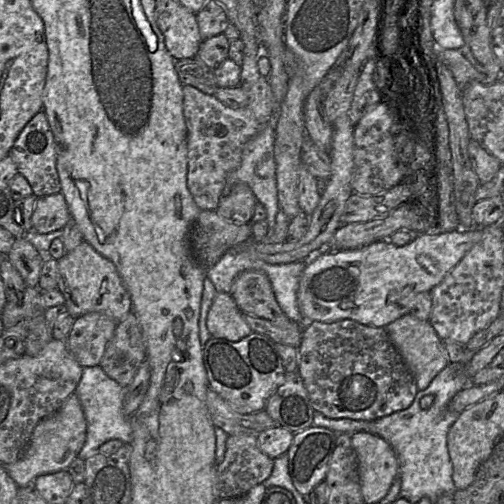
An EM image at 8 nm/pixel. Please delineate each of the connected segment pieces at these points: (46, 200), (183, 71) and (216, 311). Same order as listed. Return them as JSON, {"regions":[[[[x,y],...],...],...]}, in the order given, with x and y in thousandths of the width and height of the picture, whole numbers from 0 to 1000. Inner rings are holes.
{"regions":[[[[121,379],[107,387],[77,391],[63,425],[63,454],[77,464],[125,456],[141,425]]],[[[389,111],[349,119],[347,139],[363,169],[383,171],[411,188],[425,188],[435,175],[429,167],[425,137]]],[[[431,579],[415,611],[409,647],[421,669],[472,677],[500,661],[482,619],[456,581]]]]}

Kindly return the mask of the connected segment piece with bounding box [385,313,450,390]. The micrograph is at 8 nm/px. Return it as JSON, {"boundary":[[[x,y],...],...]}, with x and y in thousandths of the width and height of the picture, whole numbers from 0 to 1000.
{"boundary":[[[808,621],[764,649],[778,681],[817,738],[829,774],[841,774],[857,754],[893,720],[883,683],[871,671],[853,637],[839,637]]]}

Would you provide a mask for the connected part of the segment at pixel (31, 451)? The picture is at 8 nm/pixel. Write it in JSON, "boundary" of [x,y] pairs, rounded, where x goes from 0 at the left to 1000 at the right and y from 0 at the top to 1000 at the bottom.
{"boundary":[[[145,780],[109,819],[73,839],[46,905],[32,917],[6,925],[36,966],[62,966],[75,944],[135,931],[169,879],[171,851],[173,839],[161,800]]]}

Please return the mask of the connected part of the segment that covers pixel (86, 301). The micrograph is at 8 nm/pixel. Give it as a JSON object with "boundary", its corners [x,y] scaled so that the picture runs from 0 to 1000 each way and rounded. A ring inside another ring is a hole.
{"boundary":[[[167,476],[147,496],[115,516],[113,573],[129,591],[127,605],[147,631],[181,619],[198,619],[230,639],[262,615],[262,597],[228,526]]]}

